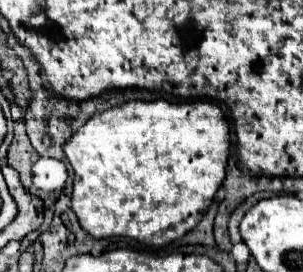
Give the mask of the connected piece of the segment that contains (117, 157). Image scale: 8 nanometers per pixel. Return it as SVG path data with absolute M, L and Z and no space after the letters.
M165 98L153 102L133 100L93 116L77 134L73 134L71 142L63 146L65 156L75 170L73 210L79 224L95 238L129 236L147 246L167 246L183 238L201 222L221 188L229 146L229 122L223 110L209 100L183 104L173 104Z

